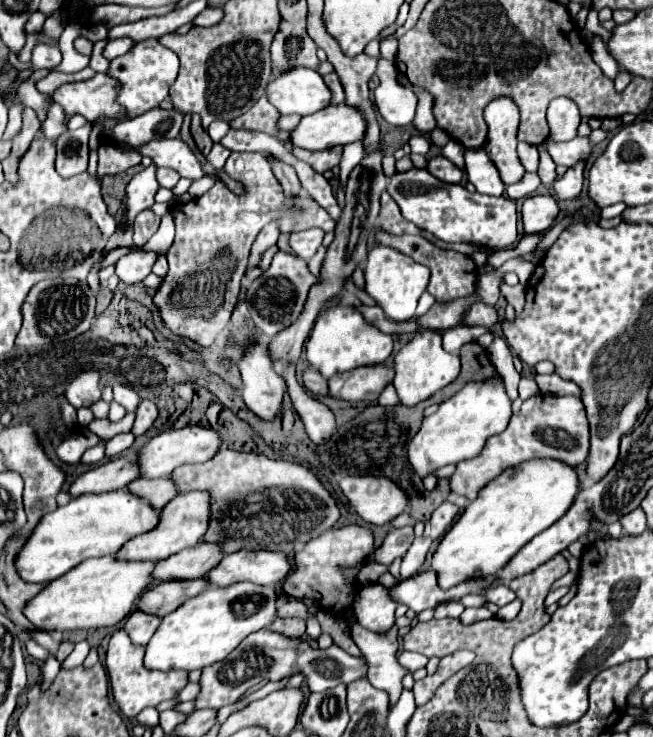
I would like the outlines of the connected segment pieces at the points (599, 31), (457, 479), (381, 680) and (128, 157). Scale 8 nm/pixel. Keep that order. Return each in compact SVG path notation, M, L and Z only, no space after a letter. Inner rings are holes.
M592 8L589 9L585 28L589 32L599 35L602 39L604 39L604 43L608 43L608 39L610 39L610 35L612 35L610 31L600 26L600 22L598 19L598 11Z
M532 395L522 403L522 409L512 415L510 425L500 435L494 435L484 445L484 451L476 459L464 459L464 463L456 465L454 475L450 477L450 487L454 493L464 495L468 501L476 499L478 491L498 477L504 469L516 467L528 459L562 459L568 465L580 465L586 461L590 443L588 443L588 421L584 413L584 405L580 397L554 397L554 395Z
M350 621L350 635L368 659L368 681L376 689L388 691L390 705L394 707L402 693L402 677L408 673L396 659L398 627L394 625L386 633L374 633L364 629L358 621Z
M100 145L98 147L98 177L122 173L142 161L142 155L136 149L122 149L118 145Z

